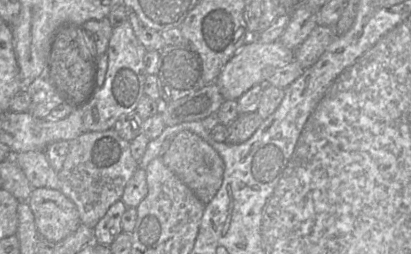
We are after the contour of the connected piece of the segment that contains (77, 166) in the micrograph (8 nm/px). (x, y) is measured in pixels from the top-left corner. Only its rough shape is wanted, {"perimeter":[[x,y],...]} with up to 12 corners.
{"perimeter":[[114,129],[69,141],[58,190],[93,229],[139,162]]}

